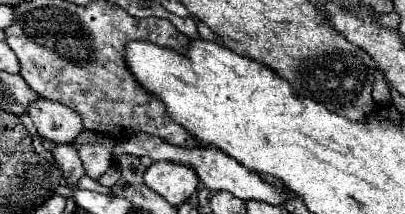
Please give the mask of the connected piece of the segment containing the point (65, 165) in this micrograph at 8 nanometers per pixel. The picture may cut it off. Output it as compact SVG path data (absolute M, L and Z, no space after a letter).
M57 144L57 148L53 150L53 158L55 158L55 162L59 164L59 168L63 172L65 184L69 188L77 188L79 178L85 176L85 170L83 170L83 164L77 156L77 150L71 148L69 144Z

